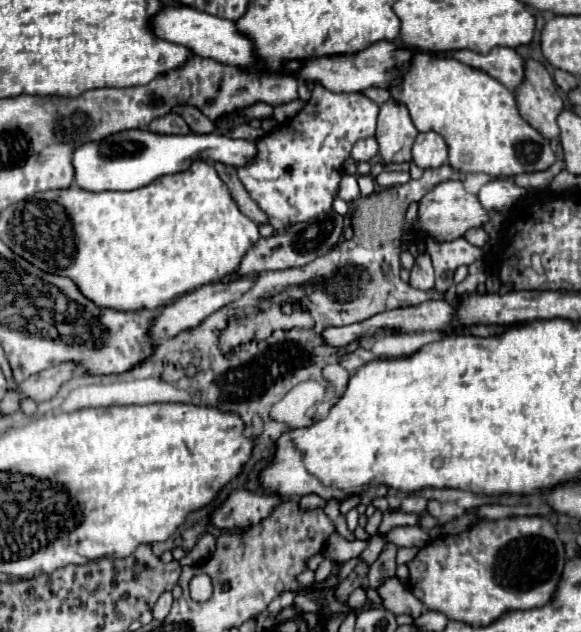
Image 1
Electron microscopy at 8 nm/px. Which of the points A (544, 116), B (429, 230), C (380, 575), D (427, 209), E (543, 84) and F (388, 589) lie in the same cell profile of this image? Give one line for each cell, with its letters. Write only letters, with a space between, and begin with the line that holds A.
A E
B D
C
F

